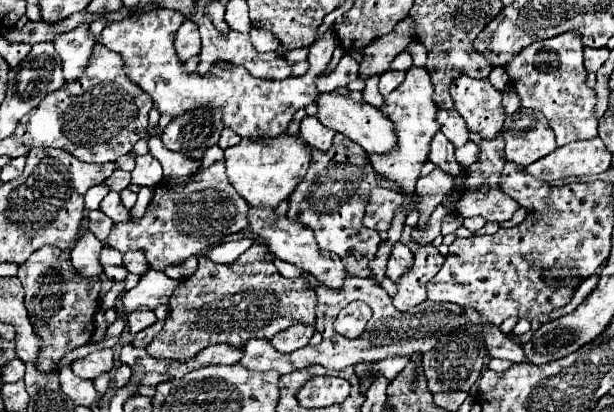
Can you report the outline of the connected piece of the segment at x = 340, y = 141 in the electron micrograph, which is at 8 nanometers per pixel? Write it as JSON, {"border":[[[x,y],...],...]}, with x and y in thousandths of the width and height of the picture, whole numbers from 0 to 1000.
{"border":[[[549,323],[536,367],[507,362],[507,400],[500,425],[490,434],[477,473],[471,478],[467,527],[503,551],[513,566],[516,595],[526,609],[549,614],[562,638],[562,653],[575,672],[601,672],[604,633],[617,604],[617,566],[611,556],[598,556],[591,546],[594,502],[601,493],[601,468],[617,449],[621,425],[607,410],[598,371],[568,333]]]}

